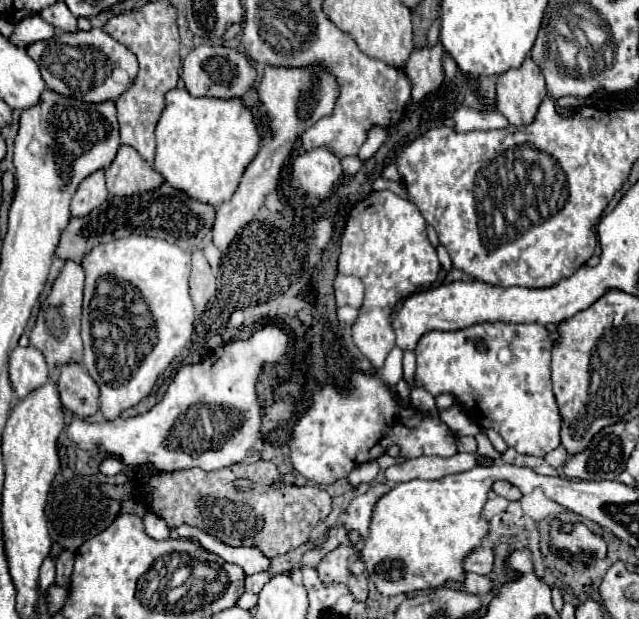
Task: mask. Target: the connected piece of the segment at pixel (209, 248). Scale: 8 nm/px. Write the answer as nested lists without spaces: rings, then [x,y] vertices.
[[[209,242],[205,248],[203,248],[205,256],[207,256],[207,262],[211,264],[211,268],[219,268],[219,260],[221,260],[221,252],[215,248],[213,242]]]

